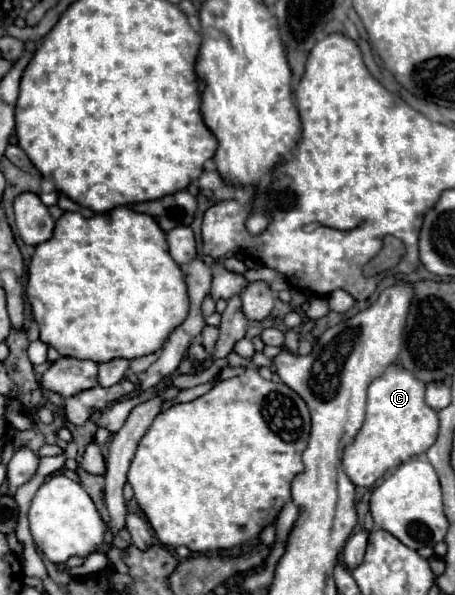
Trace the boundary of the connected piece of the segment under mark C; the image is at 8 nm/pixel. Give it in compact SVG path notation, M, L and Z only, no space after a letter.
M390 364L382 376L370 382L364 424L354 436L354 440L344 448L344 456L342 456L344 470L356 486L372 488L386 470L398 466L400 462L406 462L412 456L422 456L434 444L438 434L438 412L424 402L424 388L426 388L424 382L418 380L410 370L402 368L400 364Z

